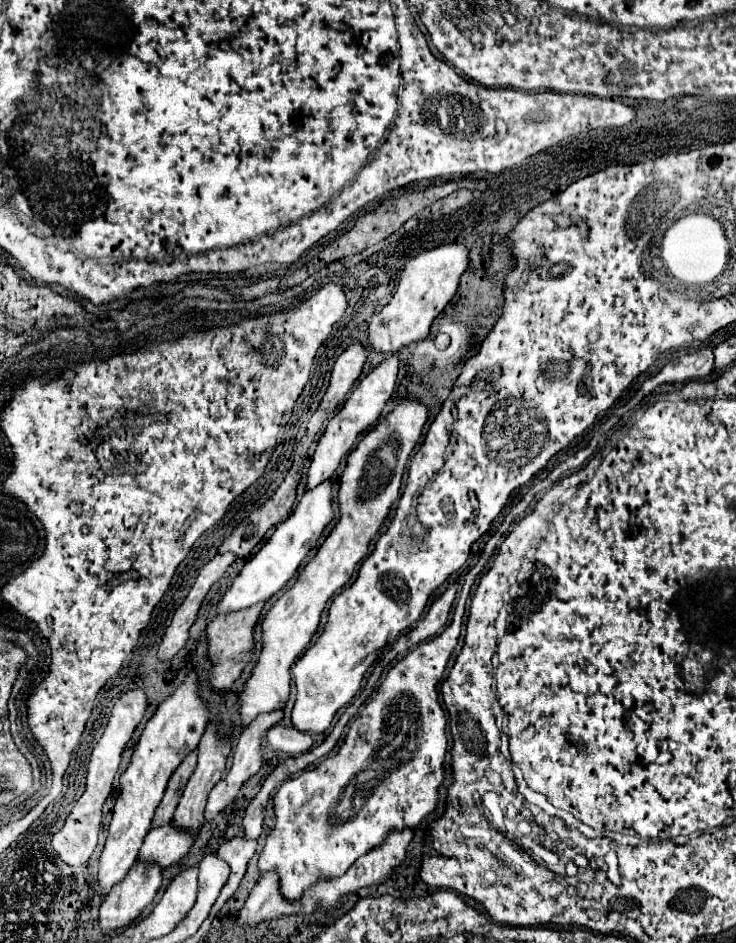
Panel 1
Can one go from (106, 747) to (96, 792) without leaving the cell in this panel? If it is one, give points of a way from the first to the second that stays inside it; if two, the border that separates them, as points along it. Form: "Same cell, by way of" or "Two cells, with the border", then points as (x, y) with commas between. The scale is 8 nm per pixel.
Same cell, by way of (105, 770)

